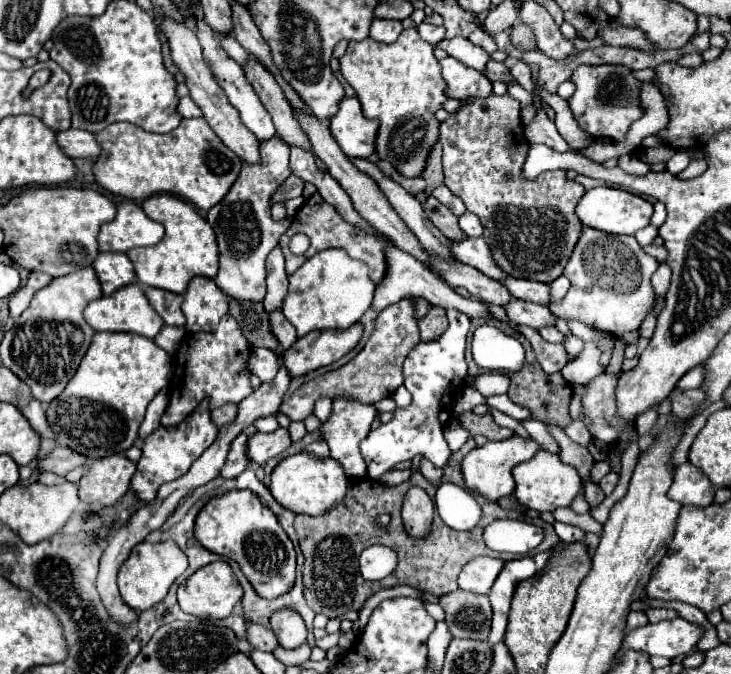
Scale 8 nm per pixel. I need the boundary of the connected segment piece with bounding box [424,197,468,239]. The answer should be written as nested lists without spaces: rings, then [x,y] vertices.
[[[428,197],[424,203],[424,211],[428,215],[428,219],[448,237],[448,239],[468,239],[468,235],[464,235],[464,231],[460,231],[458,227],[458,217],[452,215],[452,211],[448,211],[440,201],[436,201],[434,197]]]

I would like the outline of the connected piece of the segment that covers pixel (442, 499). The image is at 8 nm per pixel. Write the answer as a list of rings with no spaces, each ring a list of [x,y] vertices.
[[[444,483],[438,488],[434,503],[442,521],[458,531],[470,531],[480,521],[480,505],[466,489],[453,483]]]

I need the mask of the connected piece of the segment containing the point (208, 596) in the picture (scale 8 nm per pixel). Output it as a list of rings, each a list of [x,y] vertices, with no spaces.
[[[214,561],[198,569],[178,587],[178,603],[184,613],[198,619],[224,619],[232,613],[234,605],[242,599],[242,587],[226,561]]]

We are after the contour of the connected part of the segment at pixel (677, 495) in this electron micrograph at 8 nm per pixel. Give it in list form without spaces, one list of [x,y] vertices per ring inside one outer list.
[[[686,461],[674,471],[674,481],[668,497],[682,505],[708,507],[714,501],[714,487],[698,467]]]

